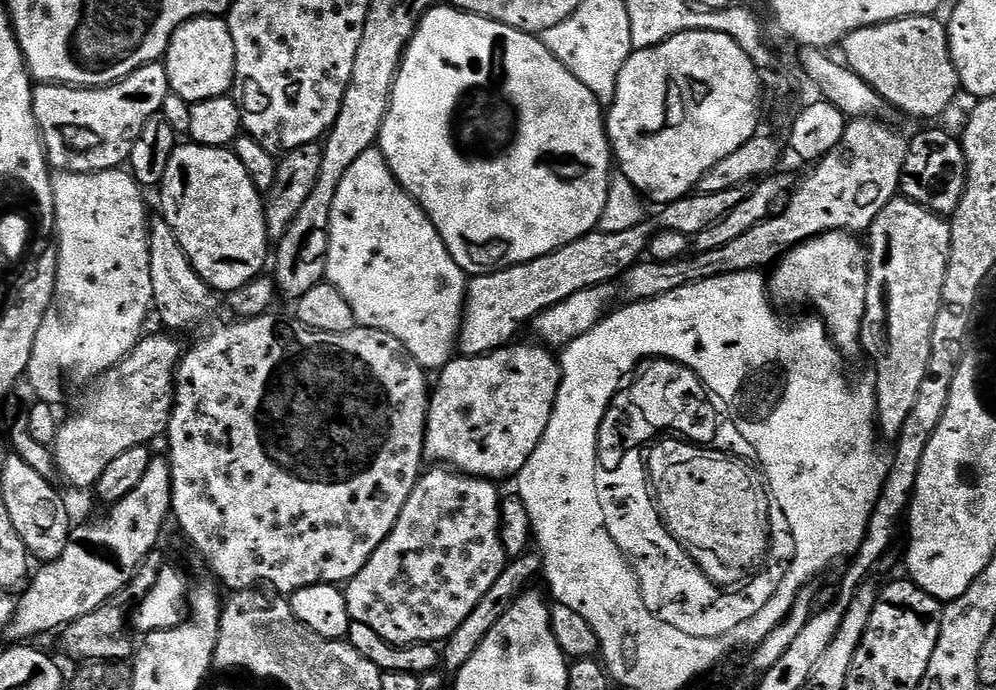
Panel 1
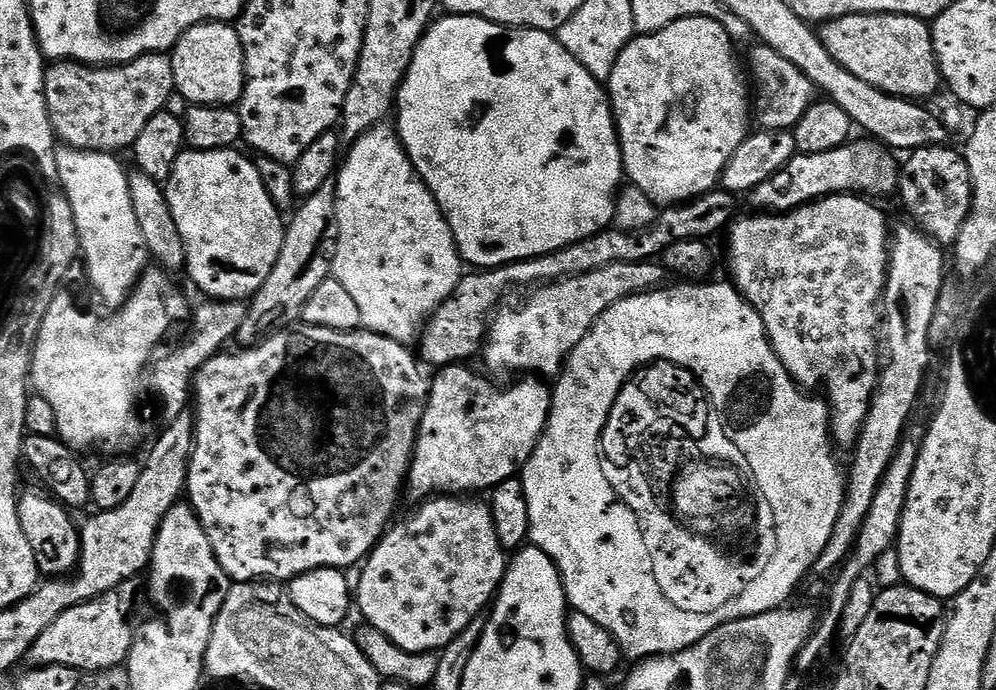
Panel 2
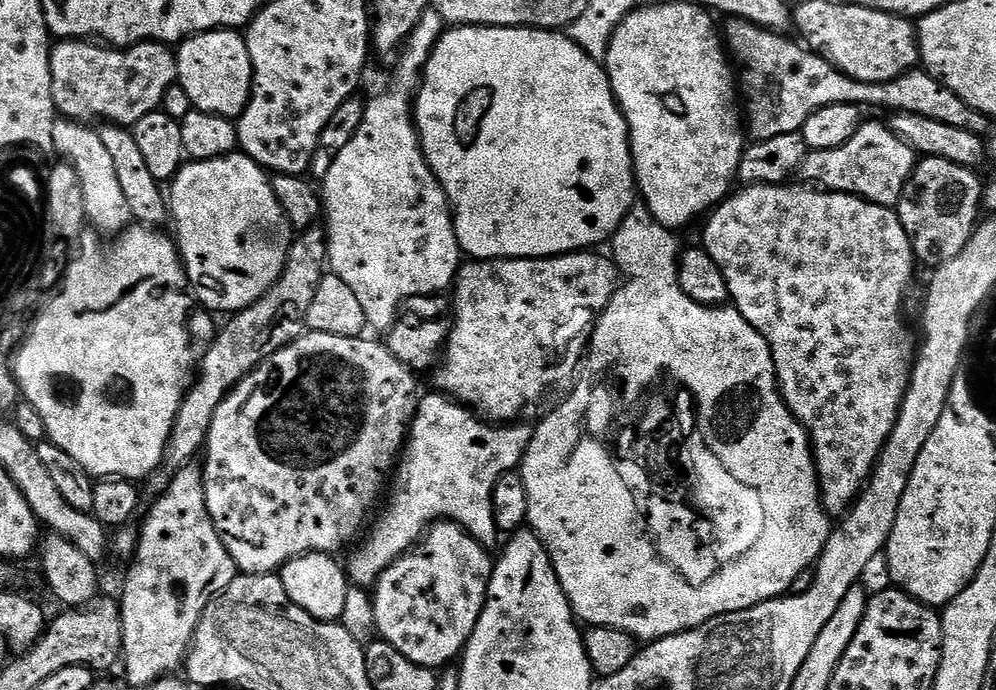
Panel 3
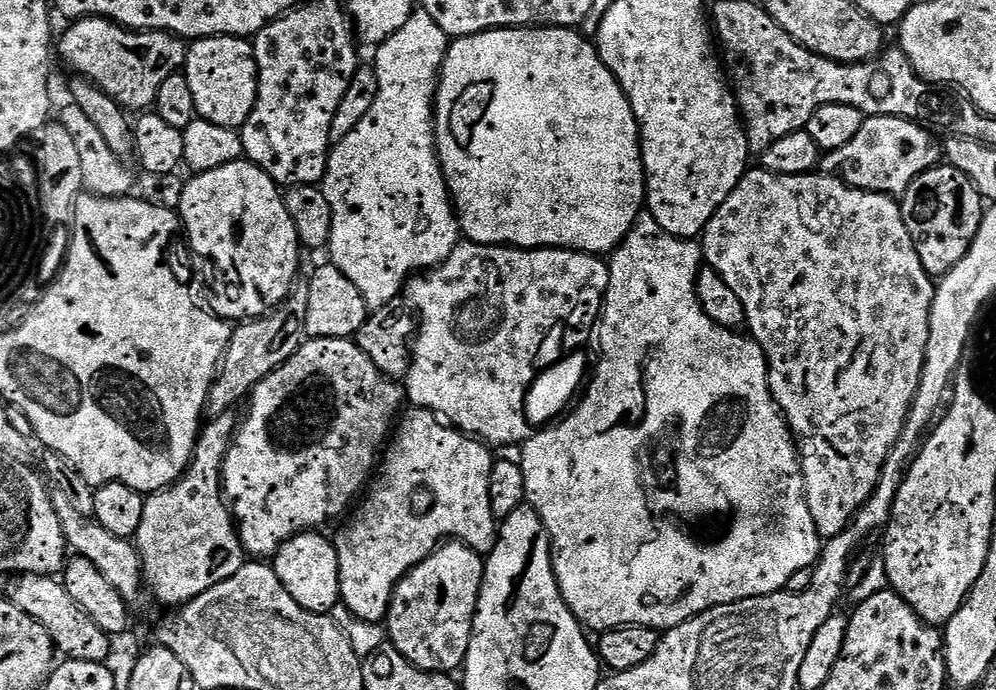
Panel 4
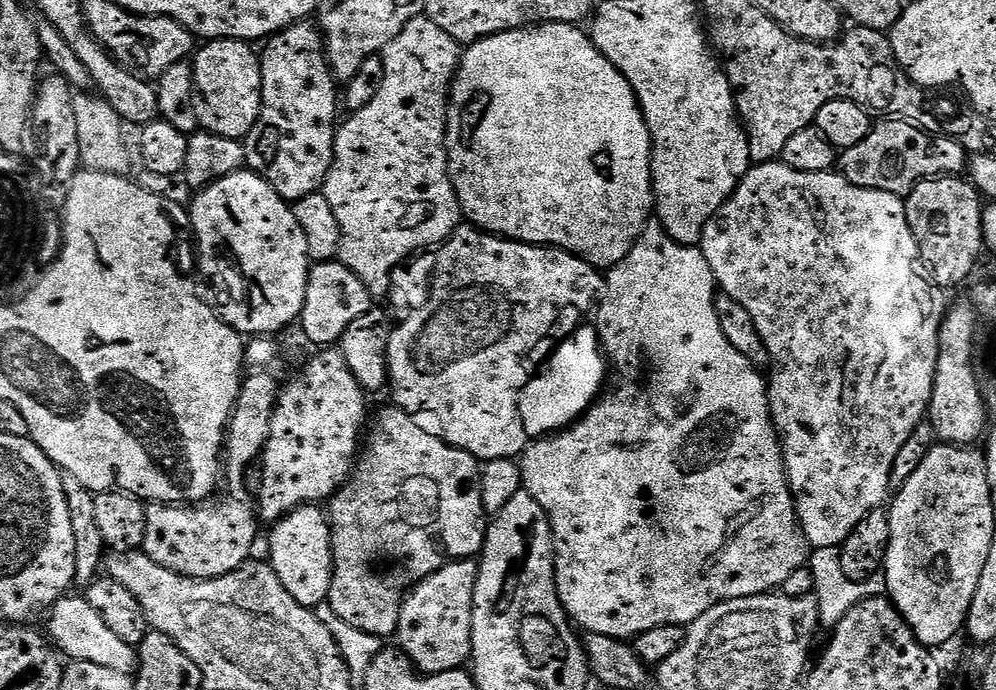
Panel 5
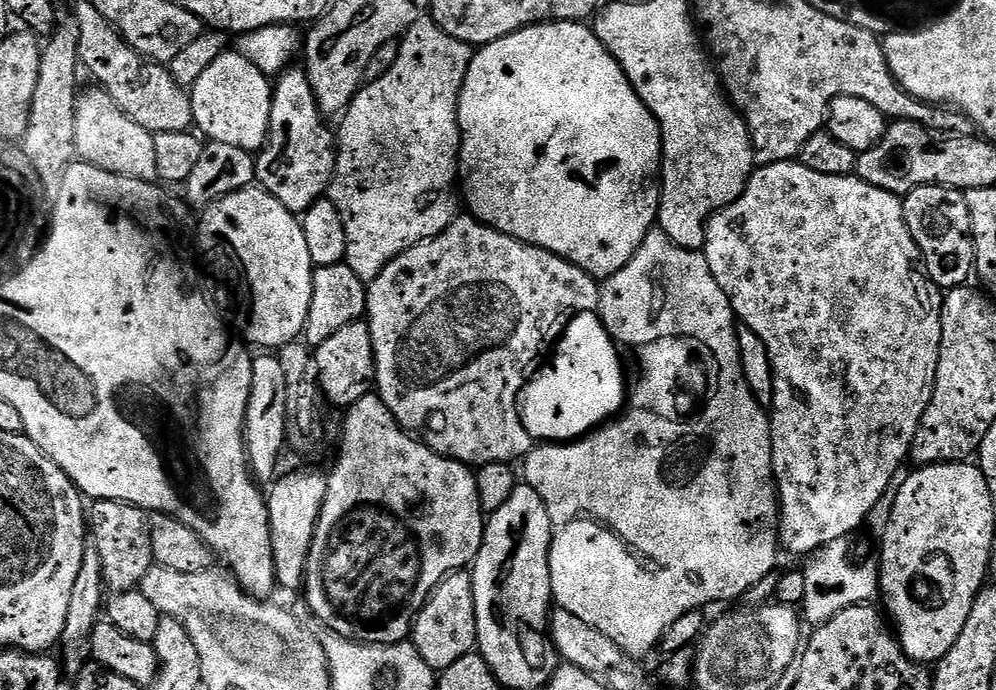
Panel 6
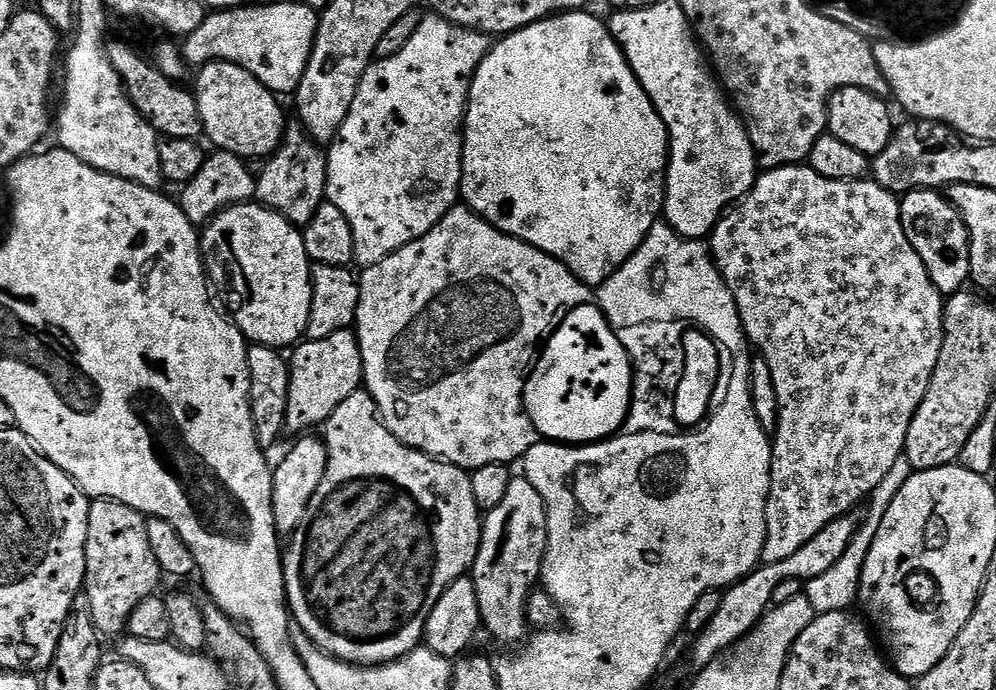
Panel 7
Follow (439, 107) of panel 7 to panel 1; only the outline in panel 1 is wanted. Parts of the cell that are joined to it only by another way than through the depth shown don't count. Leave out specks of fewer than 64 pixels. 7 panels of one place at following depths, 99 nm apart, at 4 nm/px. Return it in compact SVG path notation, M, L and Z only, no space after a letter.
M379 147L358 154L354 166L338 182L338 194L334 194L330 210L326 280L350 302L359 327L373 328L398 338L421 368L439 370L454 359L460 317L464 314L466 274L454 262L450 250L446 250L446 242L442 242L421 204L396 181Z

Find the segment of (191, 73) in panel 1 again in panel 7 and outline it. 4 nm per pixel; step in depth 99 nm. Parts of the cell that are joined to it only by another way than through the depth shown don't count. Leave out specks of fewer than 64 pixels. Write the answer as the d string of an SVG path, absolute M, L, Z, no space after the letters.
M215 60L213 64L201 67L195 74L194 95L202 118L204 136L209 145L213 144L213 149L252 161L259 156L271 156L283 144L286 119L276 101L279 100L277 93L262 86L254 74L225 60Z

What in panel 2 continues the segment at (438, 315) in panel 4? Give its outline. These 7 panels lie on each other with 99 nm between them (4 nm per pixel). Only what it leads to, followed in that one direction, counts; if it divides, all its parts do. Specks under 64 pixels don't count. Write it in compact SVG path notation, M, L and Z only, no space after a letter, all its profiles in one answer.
M660 262L611 264L590 274L567 276L564 280L545 283L521 308L513 312L497 311L493 315L482 345L484 364L489 373L504 376L507 372L535 374L540 378L559 377L568 356L586 338L598 318L610 306L627 296L659 289L665 283L666 269Z

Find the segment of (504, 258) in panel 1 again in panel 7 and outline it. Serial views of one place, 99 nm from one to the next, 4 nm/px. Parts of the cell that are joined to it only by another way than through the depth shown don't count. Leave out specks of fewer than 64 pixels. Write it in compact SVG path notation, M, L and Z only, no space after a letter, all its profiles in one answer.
M581 10L579 12L561 12L555 16L549 16L547 20L539 20L530 26L520 28L517 32L510 32L507 36L497 39L491 45L490 51L486 54L486 58L478 66L478 70L474 74L472 84L468 88L468 109L464 112L464 173L460 179L460 195L463 203L471 208L473 212L477 212L486 222L493 224L498 230L502 230L506 234L510 234L514 238L518 238L522 242L526 242L530 246L534 246L538 250L542 250L548 256L558 258L560 261L572 271L581 282L589 286L599 286L605 284L608 279L613 276L616 271L625 264L638 250L638 246L642 246L642 242L646 238L646 234L650 234L650 230L661 219L664 211L664 193L666 191L666 181L668 178L668 131L662 122L662 118L658 114L658 110L650 102L650 98L646 94L646 90L642 90L642 86L638 82L638 78L632 72L632 67L628 65L628 59L624 57L624 51L621 50L620 44L612 36L611 30L607 23L596 16L591 16L591 11Z

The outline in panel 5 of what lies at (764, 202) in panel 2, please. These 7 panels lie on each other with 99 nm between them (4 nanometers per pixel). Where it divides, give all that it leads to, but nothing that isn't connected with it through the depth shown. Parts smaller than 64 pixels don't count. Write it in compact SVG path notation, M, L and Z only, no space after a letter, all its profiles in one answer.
M884 118L873 123L870 134L858 146L843 149L838 156L838 172L854 186L882 190L886 194L907 197L916 184L935 176L960 176L969 167L970 153L959 140L933 136L906 120Z

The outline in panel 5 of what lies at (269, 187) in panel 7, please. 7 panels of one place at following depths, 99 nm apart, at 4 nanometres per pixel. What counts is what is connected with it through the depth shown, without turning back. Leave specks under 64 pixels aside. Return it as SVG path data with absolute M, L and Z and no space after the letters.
M315 23L292 24L276 35L268 37L263 48L259 57L260 73L264 83L264 103L260 105L260 116L255 126L249 130L243 141L246 164L257 176L270 182L270 186L274 186L281 198L295 202L323 189L336 160L338 81L328 64L328 53L324 49L324 33Z

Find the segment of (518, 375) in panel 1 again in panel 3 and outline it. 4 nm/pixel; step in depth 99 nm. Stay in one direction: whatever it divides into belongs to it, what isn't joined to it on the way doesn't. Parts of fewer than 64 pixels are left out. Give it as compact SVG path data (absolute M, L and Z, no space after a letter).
M435 395L425 400L423 397L422 410L412 419L408 439L390 480L384 513L375 517L376 525L374 520L368 541L346 560L353 585L375 585L385 569L399 556L412 551L437 522L459 524L485 546L492 546L498 537L492 513L494 486L506 473L519 469L524 451L532 441L533 429L521 422L493 426L473 415L465 405Z

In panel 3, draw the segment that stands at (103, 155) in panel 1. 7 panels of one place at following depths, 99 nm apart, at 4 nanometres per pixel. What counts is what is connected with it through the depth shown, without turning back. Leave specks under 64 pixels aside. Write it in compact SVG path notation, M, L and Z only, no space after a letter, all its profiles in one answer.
M60 40L52 45L52 53L50 54L50 86L54 94L57 113L66 120L73 122L96 122L92 120L104 120L100 122L107 122L112 126L131 129L139 120L146 118L146 114L157 111L161 107L165 94L172 90L176 83L176 52L166 44L149 42L147 44L134 44L120 47L101 46L99 43L85 42L84 40Z

